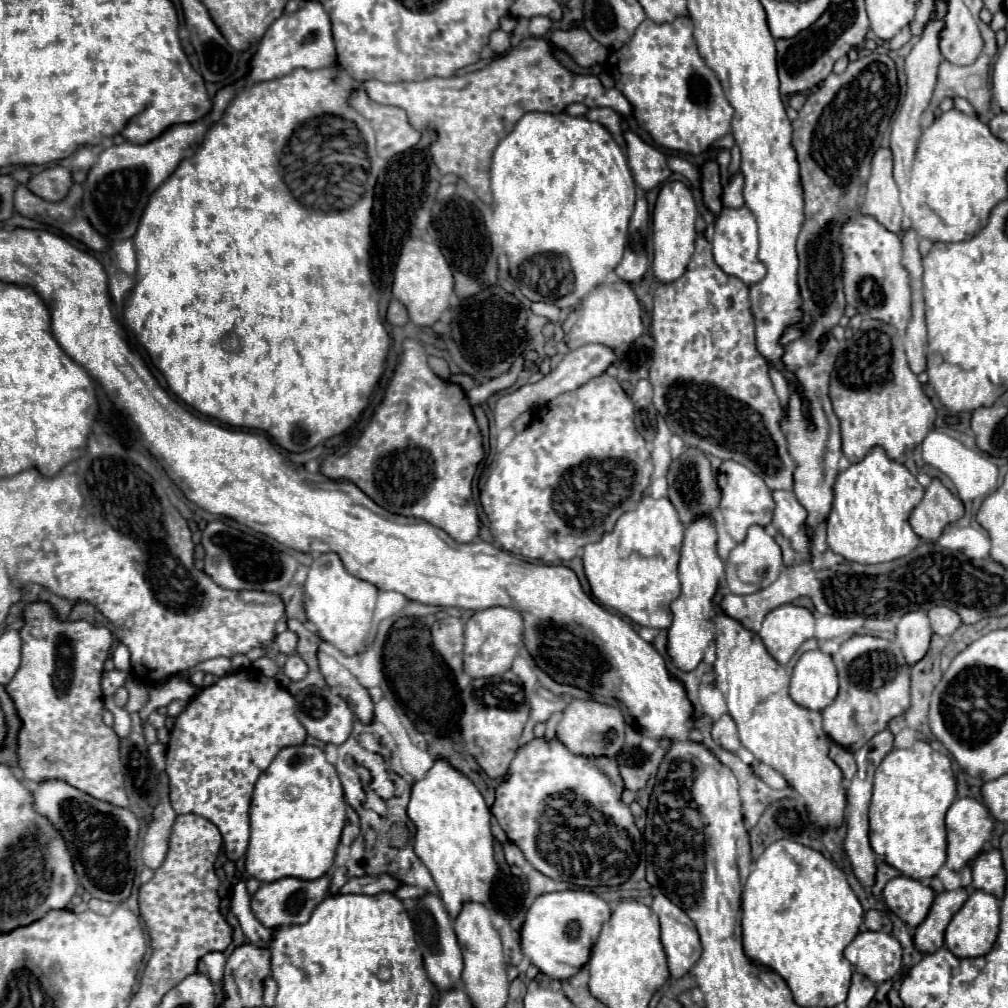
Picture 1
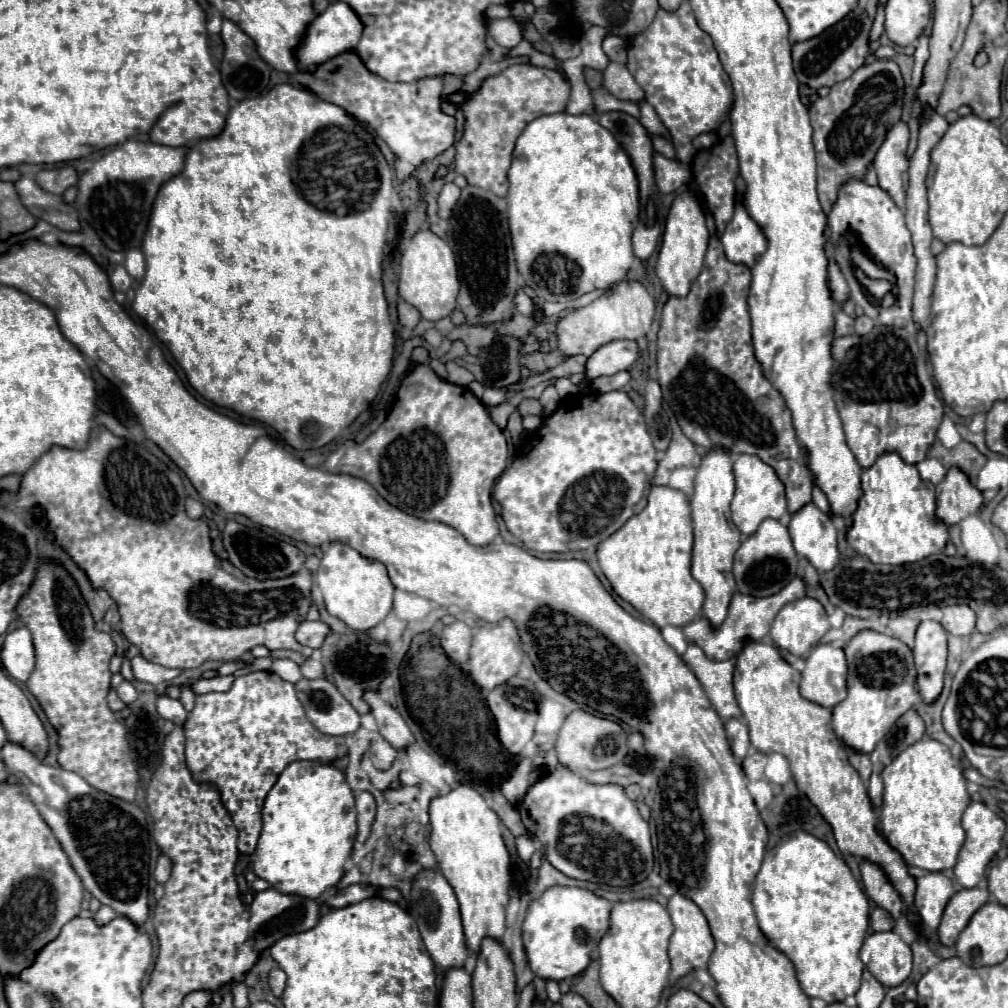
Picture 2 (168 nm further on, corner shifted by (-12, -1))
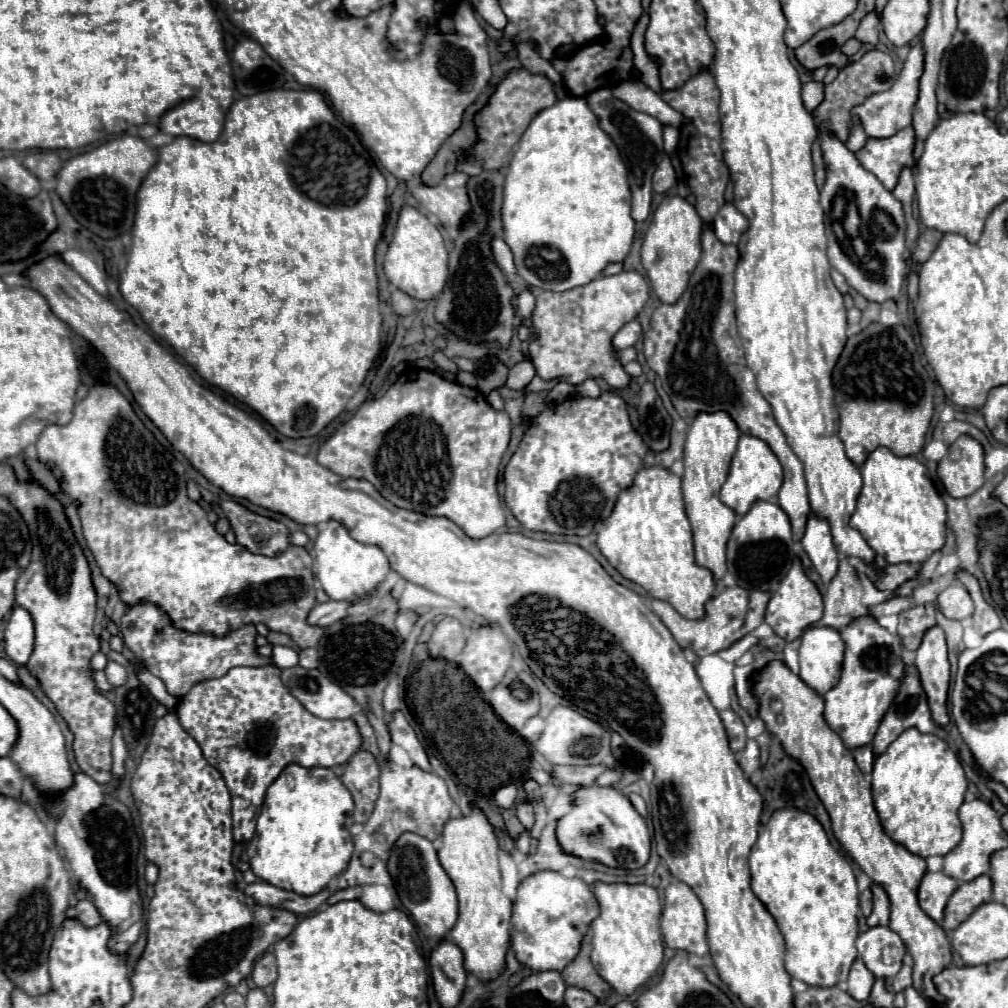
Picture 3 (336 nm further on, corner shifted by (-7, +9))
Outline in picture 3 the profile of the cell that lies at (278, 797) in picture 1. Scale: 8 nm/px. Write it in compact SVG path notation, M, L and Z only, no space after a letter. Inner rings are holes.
M289 764L275 778L275 782L267 788L265 802L257 816L257 830L247 846L249 864L253 872L283 890L293 890L303 896L317 894L321 888L329 884L329 880L341 874L349 858L353 854L353 840L349 828L353 824L353 800L351 792L343 786L343 782L335 776L331 768L303 768L299 764Z

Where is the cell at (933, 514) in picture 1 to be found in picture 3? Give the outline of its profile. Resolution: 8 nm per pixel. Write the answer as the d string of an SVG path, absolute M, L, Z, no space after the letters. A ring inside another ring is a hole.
M959 436L937 468L939 480L953 498L965 498L979 490L985 482L983 472L983 448L971 436Z

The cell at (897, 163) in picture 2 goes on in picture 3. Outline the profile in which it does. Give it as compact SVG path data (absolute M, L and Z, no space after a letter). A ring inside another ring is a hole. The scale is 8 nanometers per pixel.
M917 42L911 48L911 52L905 60L905 66L903 66L897 82L893 84L893 88L887 92L881 92L879 96L869 96L863 104L859 104L859 108L855 108L855 116L861 118L861 124L869 138L885 140L885 138L895 136L899 130L911 126L911 114L913 114L913 104L917 100L917 82L919 82L921 72L923 72L923 46L921 46L921 42Z

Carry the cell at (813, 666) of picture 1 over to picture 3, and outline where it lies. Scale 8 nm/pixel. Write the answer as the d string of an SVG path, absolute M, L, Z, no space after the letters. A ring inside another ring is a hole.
M815 626L801 636L799 676L817 694L825 694L839 682L843 664L843 640L835 628Z

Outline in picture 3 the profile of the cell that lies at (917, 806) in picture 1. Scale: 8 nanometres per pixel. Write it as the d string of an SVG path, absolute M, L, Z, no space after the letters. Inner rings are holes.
M905 730L873 766L871 790L883 830L889 838L921 858L945 856L961 840L957 810L963 804L967 778L957 754L935 734Z

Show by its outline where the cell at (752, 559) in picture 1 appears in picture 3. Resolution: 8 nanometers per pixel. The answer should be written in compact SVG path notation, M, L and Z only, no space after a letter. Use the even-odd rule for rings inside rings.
M755 502L753 508L739 518L727 542L727 570L741 588L775 592L795 560L795 540L787 514L777 502Z

